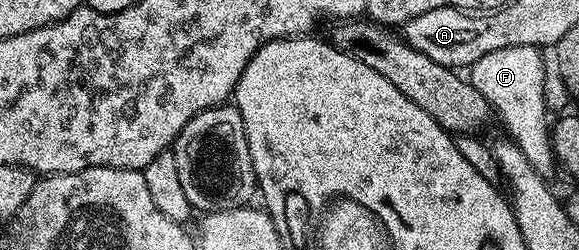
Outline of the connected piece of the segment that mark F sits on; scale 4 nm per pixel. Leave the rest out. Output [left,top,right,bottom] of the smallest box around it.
[469,44,556,180]

